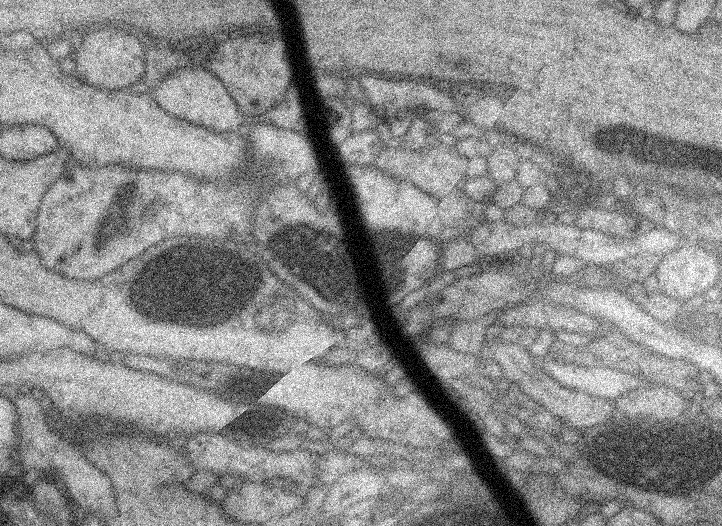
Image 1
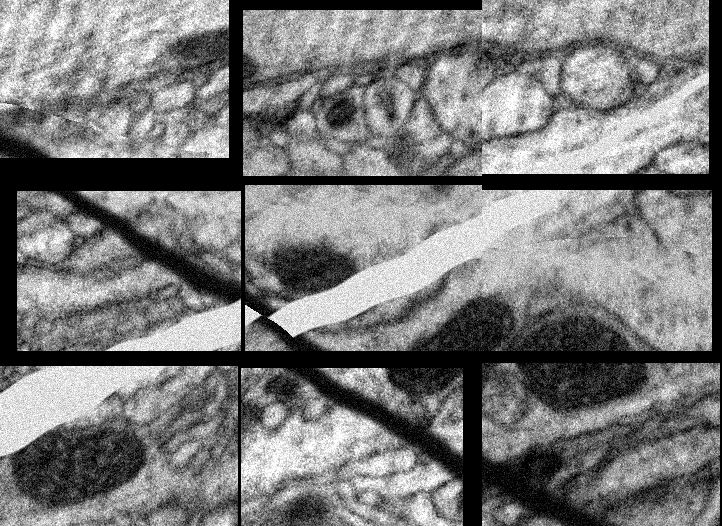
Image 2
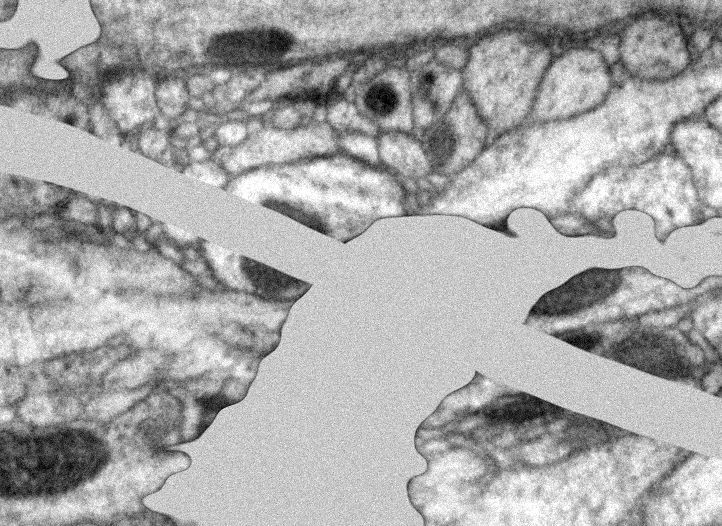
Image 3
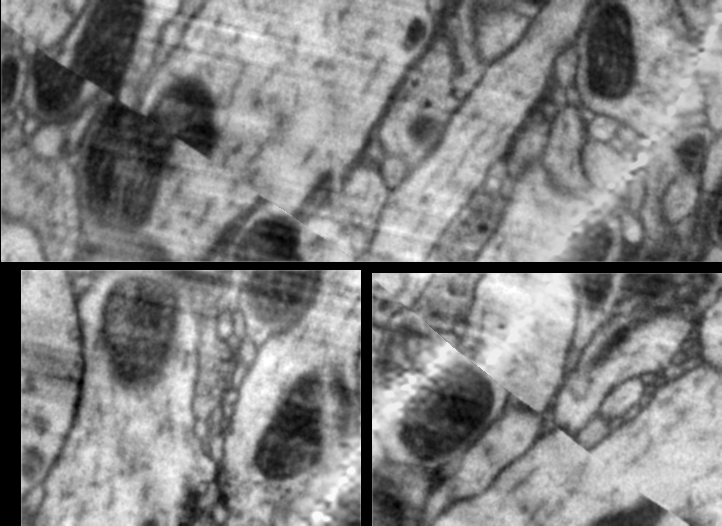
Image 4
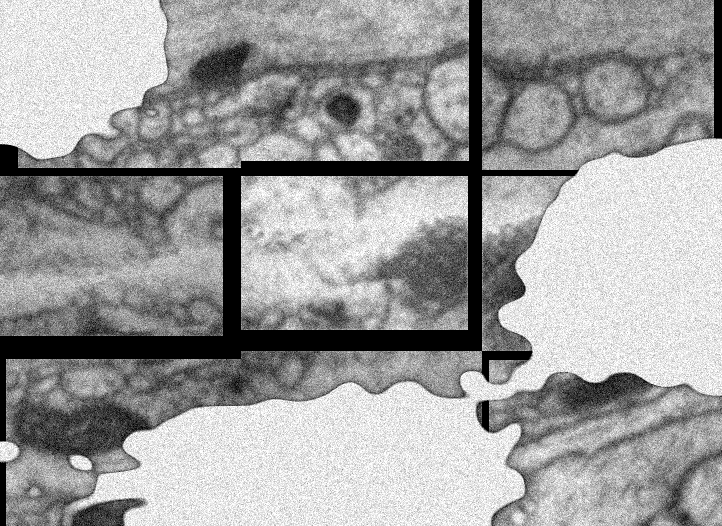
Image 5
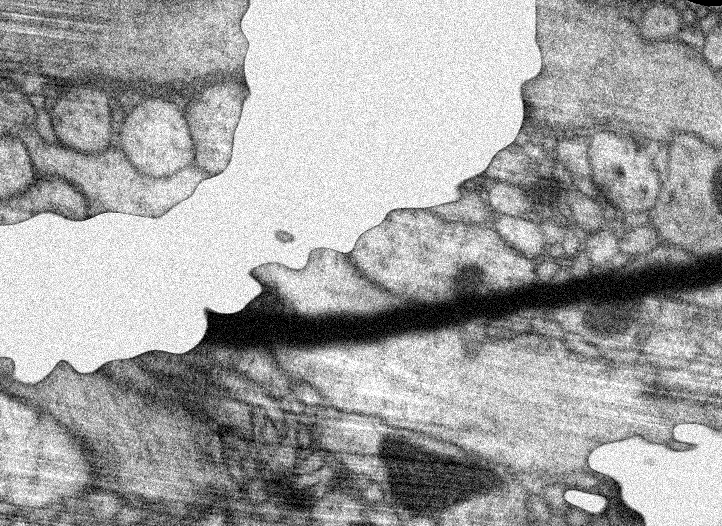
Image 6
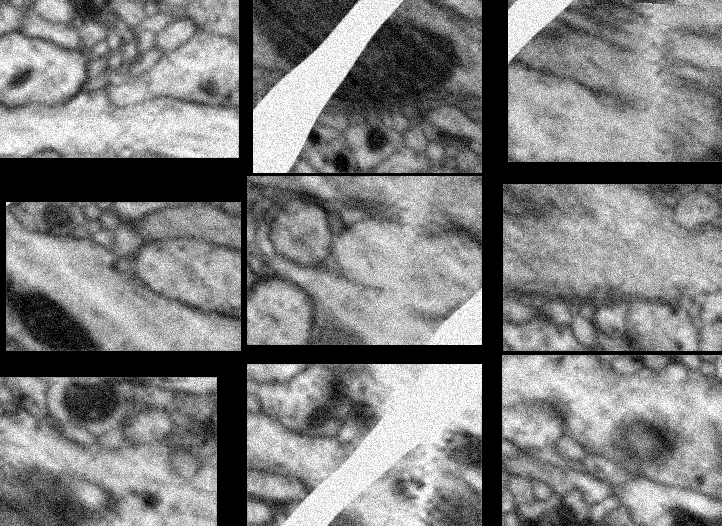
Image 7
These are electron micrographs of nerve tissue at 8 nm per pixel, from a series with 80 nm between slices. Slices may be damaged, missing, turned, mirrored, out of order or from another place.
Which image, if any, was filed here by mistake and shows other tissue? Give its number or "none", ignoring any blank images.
4

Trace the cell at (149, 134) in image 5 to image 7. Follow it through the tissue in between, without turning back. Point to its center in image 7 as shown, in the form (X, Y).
(609, 320)

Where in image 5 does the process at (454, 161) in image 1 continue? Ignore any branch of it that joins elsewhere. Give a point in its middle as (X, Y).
(278, 150)

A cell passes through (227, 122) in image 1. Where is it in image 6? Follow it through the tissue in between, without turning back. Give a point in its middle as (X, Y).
(154, 136)

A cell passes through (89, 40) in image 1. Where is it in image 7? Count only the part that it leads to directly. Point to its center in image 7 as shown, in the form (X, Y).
(300, 233)

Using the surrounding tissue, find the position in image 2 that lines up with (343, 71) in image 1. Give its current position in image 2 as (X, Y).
(328, 67)

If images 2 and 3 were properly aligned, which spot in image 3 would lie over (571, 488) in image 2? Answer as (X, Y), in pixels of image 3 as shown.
(536, 436)

